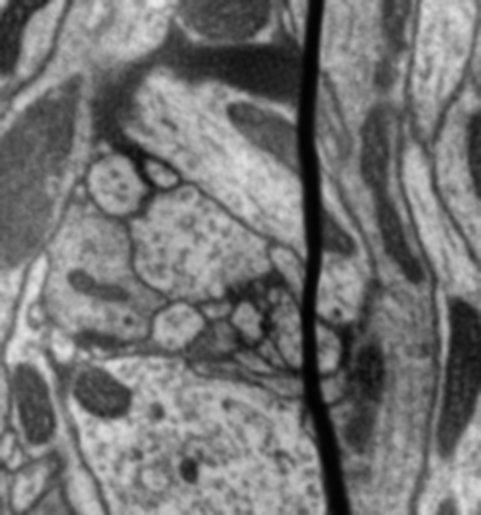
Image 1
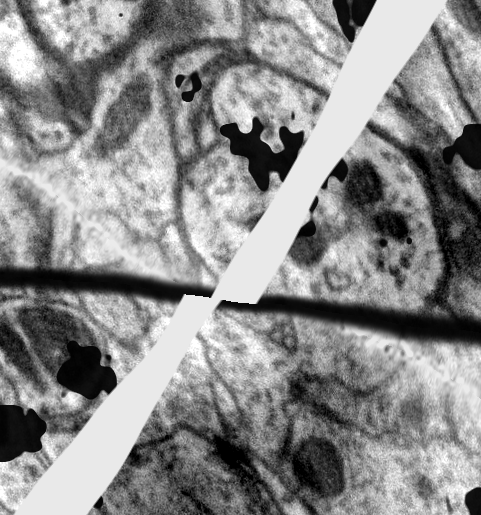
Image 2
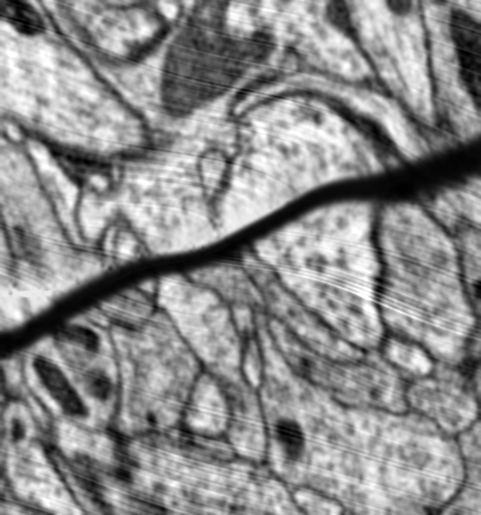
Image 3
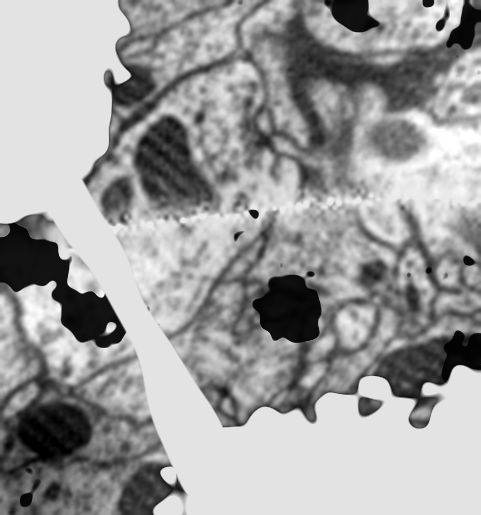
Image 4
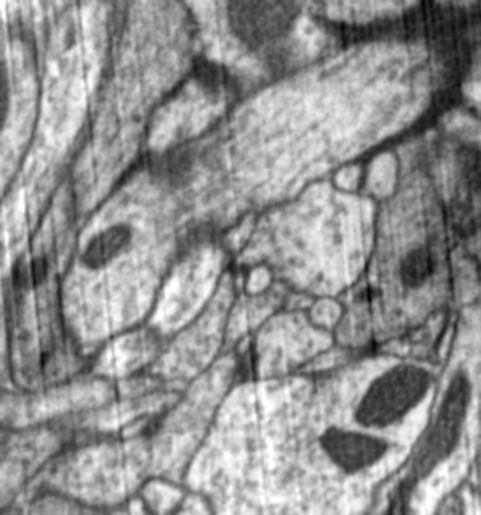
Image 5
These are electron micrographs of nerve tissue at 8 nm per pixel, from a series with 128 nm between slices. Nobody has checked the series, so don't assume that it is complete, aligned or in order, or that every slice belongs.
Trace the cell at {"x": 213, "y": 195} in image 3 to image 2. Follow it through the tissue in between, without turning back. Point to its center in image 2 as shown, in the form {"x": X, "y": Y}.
{"x": 183, "y": 124}

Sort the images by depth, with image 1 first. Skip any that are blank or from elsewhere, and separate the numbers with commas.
1, 5, 3, 2, 4

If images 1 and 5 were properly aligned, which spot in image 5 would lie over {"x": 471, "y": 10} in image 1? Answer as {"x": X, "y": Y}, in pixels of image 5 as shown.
{"x": 3, "y": 9}

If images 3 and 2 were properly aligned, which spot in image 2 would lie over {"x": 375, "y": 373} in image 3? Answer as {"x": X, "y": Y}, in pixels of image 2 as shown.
{"x": 397, "y": 384}

